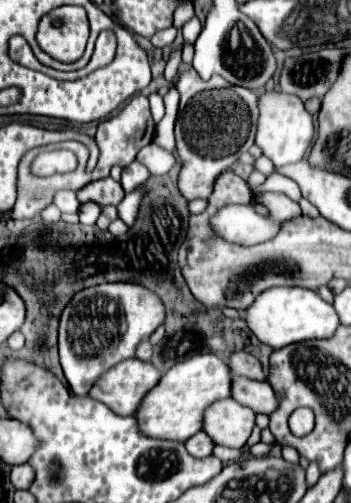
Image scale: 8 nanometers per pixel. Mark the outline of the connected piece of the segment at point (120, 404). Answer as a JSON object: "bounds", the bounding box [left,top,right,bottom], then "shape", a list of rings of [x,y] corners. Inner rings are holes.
{"bounds":[88,359,162,415],"shape":[[[126,359],[102,373],[88,395],[108,405],[118,415],[132,415],[152,385],[158,383],[160,375],[162,373],[152,363]]]}

